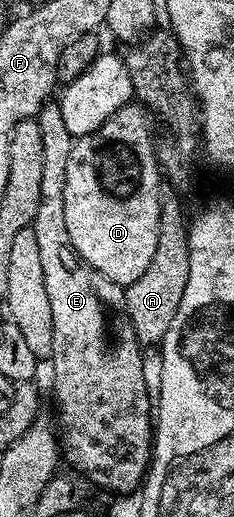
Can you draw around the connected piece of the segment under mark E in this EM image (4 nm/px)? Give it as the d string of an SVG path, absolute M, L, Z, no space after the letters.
M46 103L42 105L41 110L36 115L35 120L39 123L39 132L43 138L43 184L39 186L39 211L35 211L35 219L31 228L35 231L35 240L39 242L39 260L43 267L43 287L47 289L47 303L51 305L51 327L53 328L53 397L57 400L57 421L59 426L59 449L65 457L74 465L76 472L88 482L94 481L101 489L106 489L109 495L124 495L134 492L144 482L145 474L149 472L151 458L153 456L153 447L155 444L155 405L150 401L147 395L147 383L143 383L143 375L147 372L147 365L141 358L143 346L135 335L135 327L131 327L129 317L125 313L125 290L120 285L111 283L95 267L87 264L75 250L73 244L69 242L67 235L67 215L63 212L63 187L65 186L65 172L67 171L67 159L71 159L71 147L74 143L74 137L71 131L67 131L63 123L63 111L60 104Z

